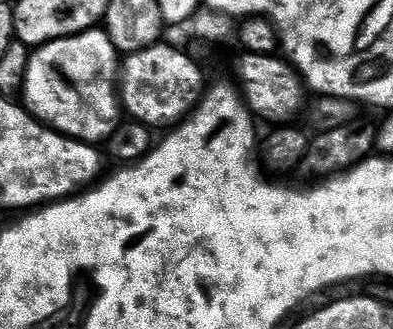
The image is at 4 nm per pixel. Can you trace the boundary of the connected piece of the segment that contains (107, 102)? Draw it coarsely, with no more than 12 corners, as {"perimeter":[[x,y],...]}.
{"perimeter":[[106,30],[32,50],[21,95],[52,131],[99,145],[121,122]]}

